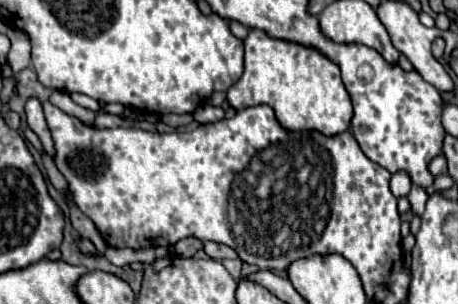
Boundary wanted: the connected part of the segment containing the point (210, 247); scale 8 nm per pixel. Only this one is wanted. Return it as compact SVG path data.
M206 242L204 244L204 252L214 258L214 260L222 260L222 258L238 258L238 254L230 248L230 246L224 246L224 244L218 244L218 242Z

